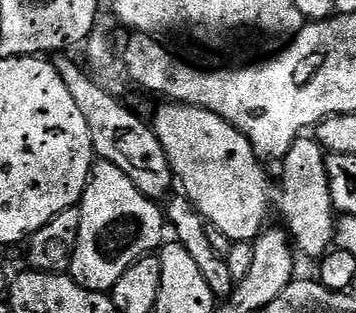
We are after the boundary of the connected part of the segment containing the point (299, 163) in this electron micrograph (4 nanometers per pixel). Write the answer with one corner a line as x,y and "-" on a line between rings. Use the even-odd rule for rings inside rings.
302,136
293,141
289,154
283,160
285,171
281,174
281,214
285,217
284,229
289,231
290,239
298,251
309,258
320,259
330,249
335,238
335,211
329,191
329,174
326,172
327,155
321,145
309,136

